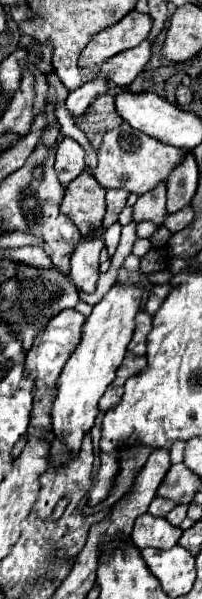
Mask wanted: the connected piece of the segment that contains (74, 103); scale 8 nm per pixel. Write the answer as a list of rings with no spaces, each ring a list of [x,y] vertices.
[[[95,78],[95,80],[91,80],[91,82],[85,82],[83,86],[79,86],[79,88],[75,88],[75,90],[71,90],[69,92],[69,96],[67,96],[67,102],[65,102],[65,108],[69,110],[69,114],[75,118],[75,116],[81,116],[87,108],[89,108],[89,104],[91,104],[91,100],[95,98],[95,96],[101,96],[101,94],[105,94],[107,92],[107,80],[105,78]]]

